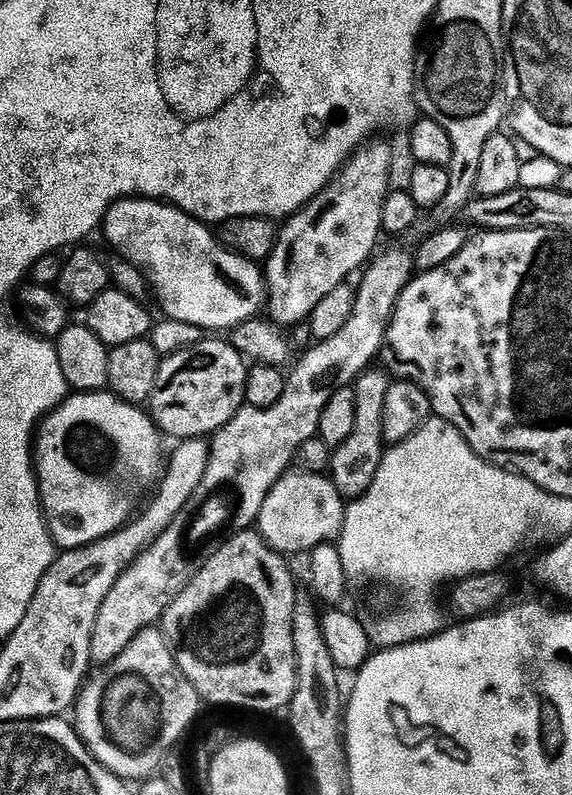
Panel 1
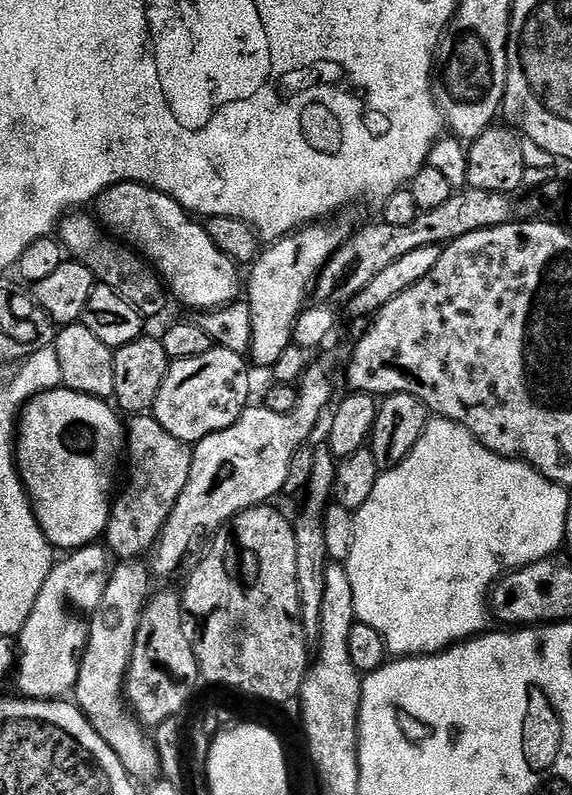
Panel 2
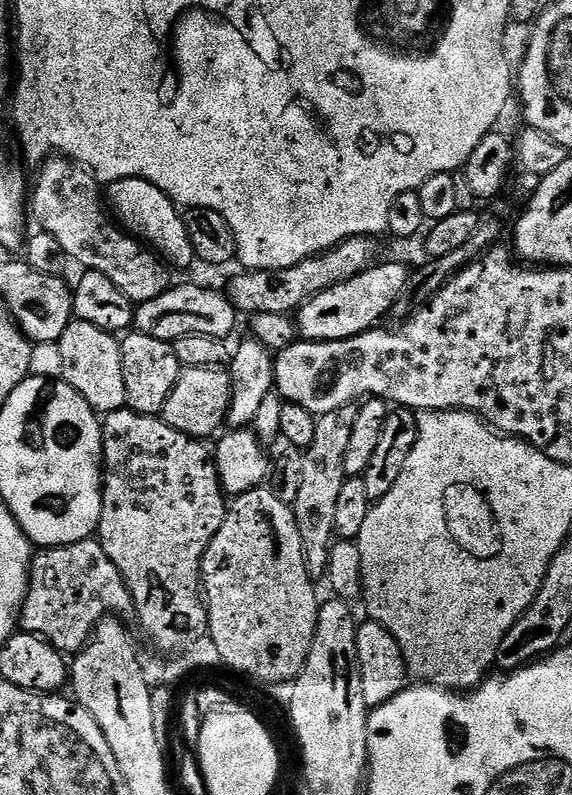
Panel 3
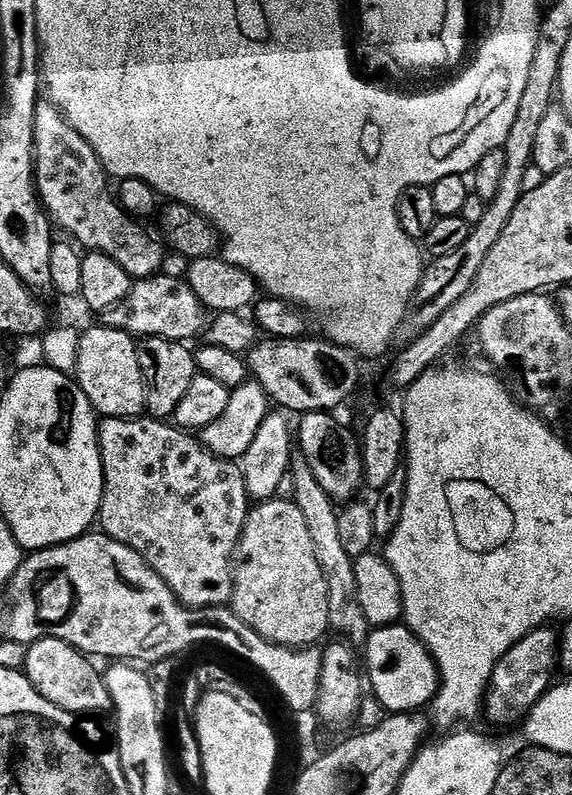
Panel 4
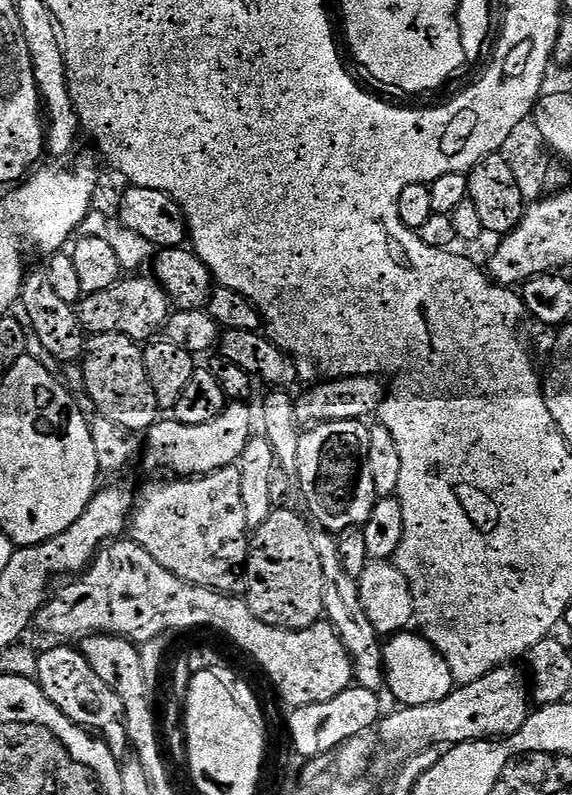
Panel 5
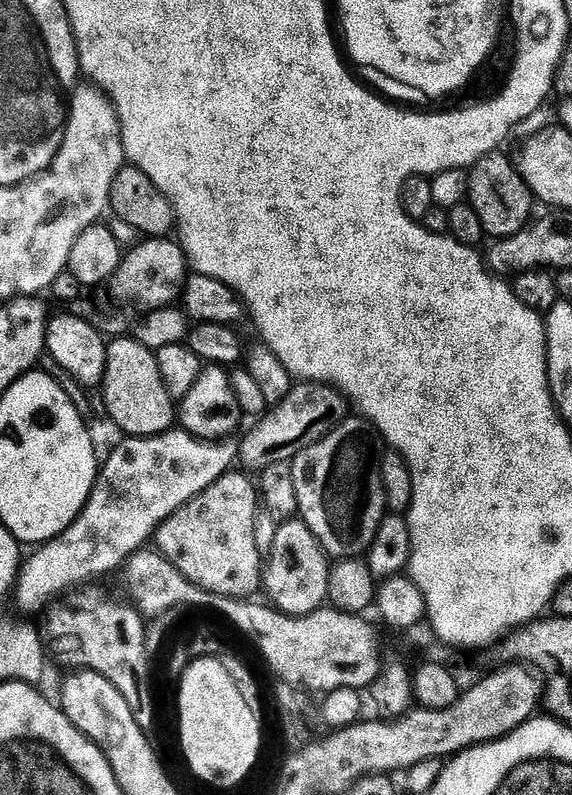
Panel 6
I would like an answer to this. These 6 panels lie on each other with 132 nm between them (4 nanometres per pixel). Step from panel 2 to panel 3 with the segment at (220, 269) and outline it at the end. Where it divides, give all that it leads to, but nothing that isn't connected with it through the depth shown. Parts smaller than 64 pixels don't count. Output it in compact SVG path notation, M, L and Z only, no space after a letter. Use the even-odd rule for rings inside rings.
M138 178L116 180L113 184L107 185L106 204L112 212L116 211L120 220L116 216L115 219L124 232L143 242L149 249L155 250L169 265L177 264L178 267L184 268L188 263L193 263L192 243L184 225L181 209L173 204L165 192L158 190L158 186Z

